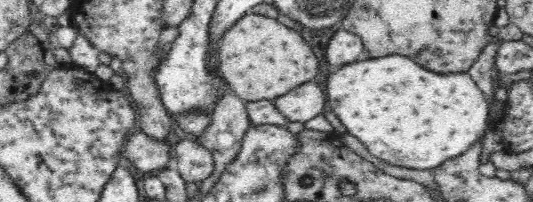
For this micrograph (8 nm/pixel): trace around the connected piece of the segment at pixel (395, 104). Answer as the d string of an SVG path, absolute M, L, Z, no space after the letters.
M387 55L387 57L381 57L381 59L367 59L367 61L356 61L350 64L345 64L341 69L327 77L327 103L329 108L335 112L338 120L343 125L343 130L347 133L359 137L361 143L365 145L368 151L376 158L380 158L383 161L393 166L407 167L411 169L429 169L437 168L443 165L445 161L459 157L463 155L465 151L469 151L473 145L477 145L491 128L490 123L490 103L486 98L486 95L480 90L480 87L473 81L473 78L469 75L469 72L439 72L427 71L423 69L421 65L417 65L415 61L411 61L409 57L405 55Z

